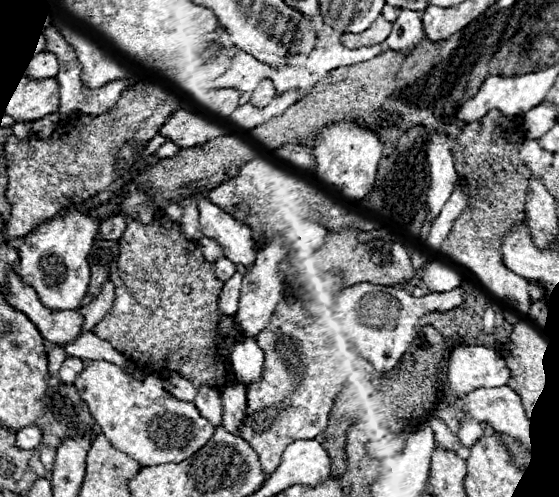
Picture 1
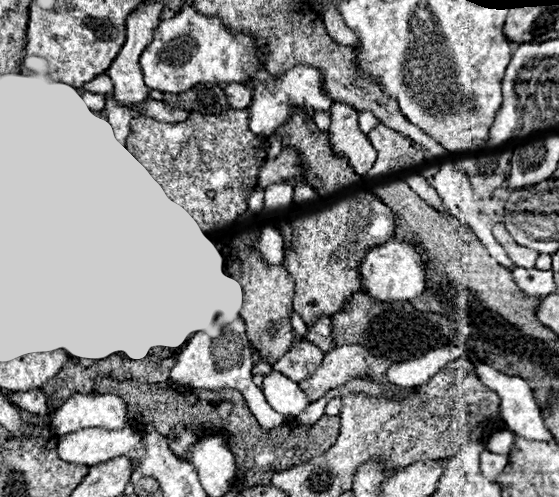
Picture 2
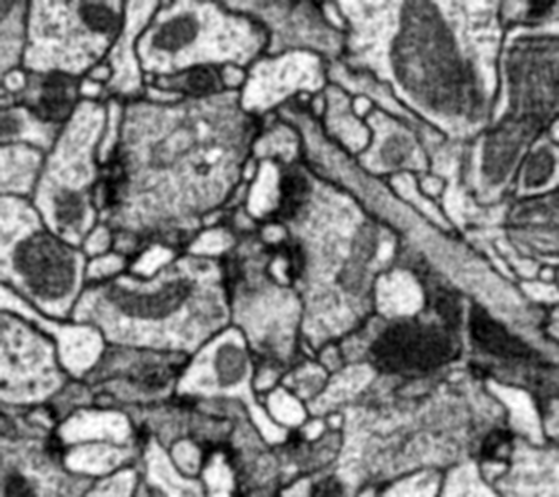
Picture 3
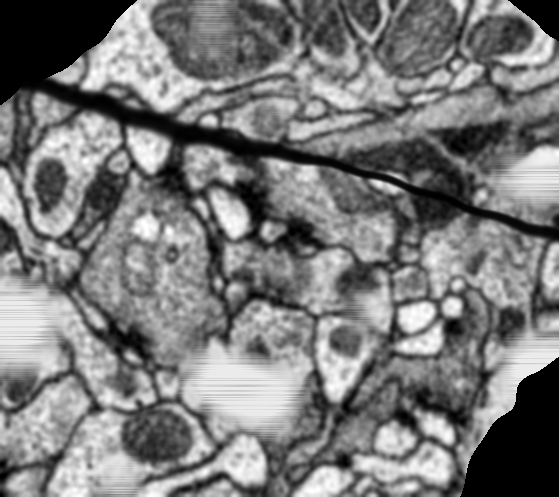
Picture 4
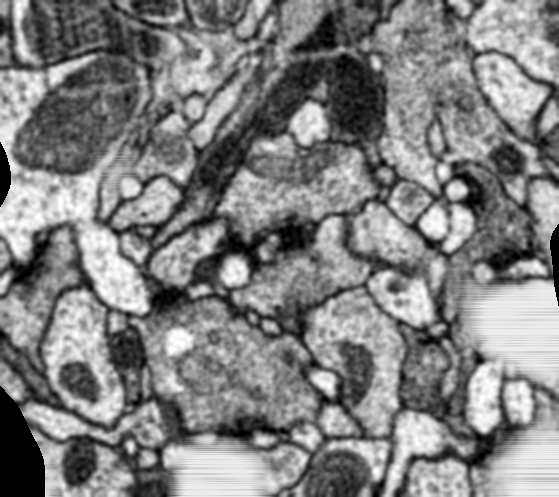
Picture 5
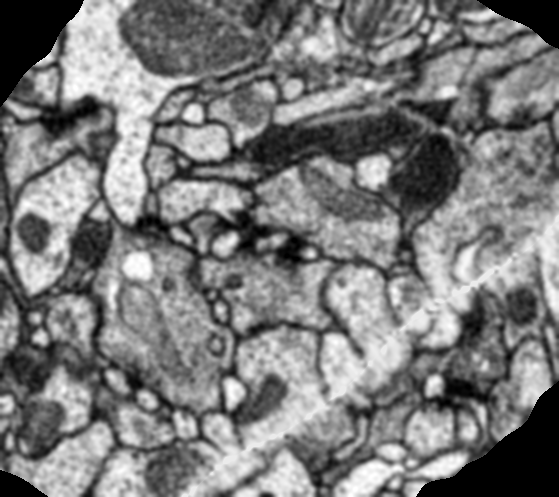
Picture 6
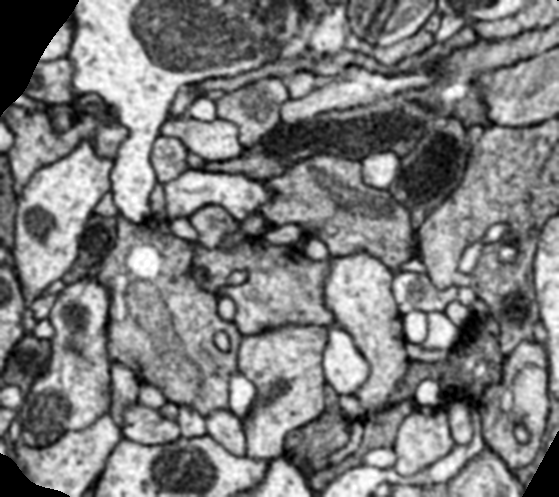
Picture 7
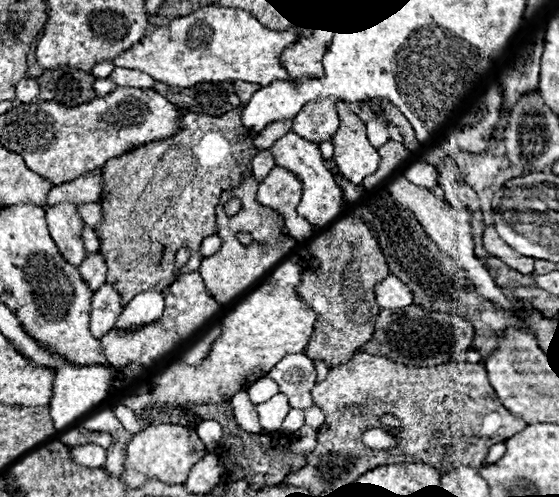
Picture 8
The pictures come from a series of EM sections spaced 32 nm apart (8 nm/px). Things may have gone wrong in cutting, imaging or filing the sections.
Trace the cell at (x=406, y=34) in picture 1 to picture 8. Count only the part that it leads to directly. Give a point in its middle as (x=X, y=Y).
(x=553, y=282)

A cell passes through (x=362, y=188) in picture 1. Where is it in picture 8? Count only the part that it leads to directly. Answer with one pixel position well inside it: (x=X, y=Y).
(x=390, y=295)

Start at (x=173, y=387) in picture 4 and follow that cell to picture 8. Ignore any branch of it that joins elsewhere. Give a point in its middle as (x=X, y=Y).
(x=93, y=272)

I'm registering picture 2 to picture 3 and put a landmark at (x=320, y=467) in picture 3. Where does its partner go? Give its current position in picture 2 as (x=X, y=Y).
(x=317, y=456)

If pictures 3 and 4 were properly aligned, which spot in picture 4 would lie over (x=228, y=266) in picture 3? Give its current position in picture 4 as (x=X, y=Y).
(x=266, y=290)

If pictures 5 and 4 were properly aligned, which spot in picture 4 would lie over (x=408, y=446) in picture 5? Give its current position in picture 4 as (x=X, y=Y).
(x=231, y=467)

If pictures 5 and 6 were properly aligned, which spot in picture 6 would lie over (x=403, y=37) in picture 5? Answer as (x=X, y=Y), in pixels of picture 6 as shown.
(x=500, y=158)

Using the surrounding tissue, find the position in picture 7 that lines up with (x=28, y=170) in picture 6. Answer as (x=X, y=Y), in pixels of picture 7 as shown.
(x=35, y=164)

